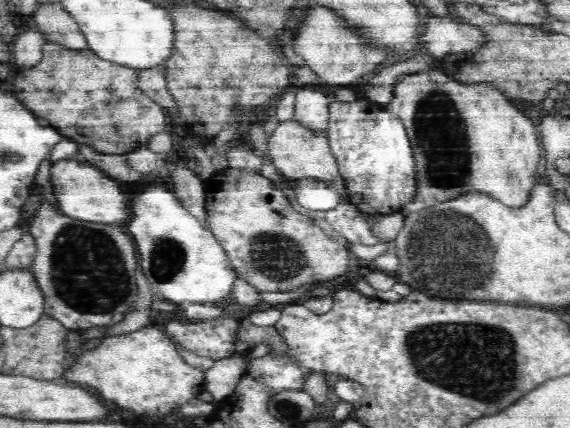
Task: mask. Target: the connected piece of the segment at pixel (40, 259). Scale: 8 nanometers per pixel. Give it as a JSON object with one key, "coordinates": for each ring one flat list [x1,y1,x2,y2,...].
{"coordinates":[[40,186,40,196,42,196,42,202,38,206,38,210,32,218,32,222,27,222,27,228,35,236,37,251,34,255,33,261,31,262,31,270,34,273,37,283,41,286,45,301,43,304,43,310,48,311,49,314,57,315,62,322,68,327,68,329,88,329,94,325,107,325,111,326,113,323,120,322,123,316,126,315,130,308,134,308,134,302,138,296,138,287,136,285,136,266,138,266,136,248,130,236,125,230,117,223,110,222,94,222,94,221,83,221,79,218,74,218,68,215,58,214,56,210,50,204,50,200,46,198,44,192,42,192,42,186]]}

